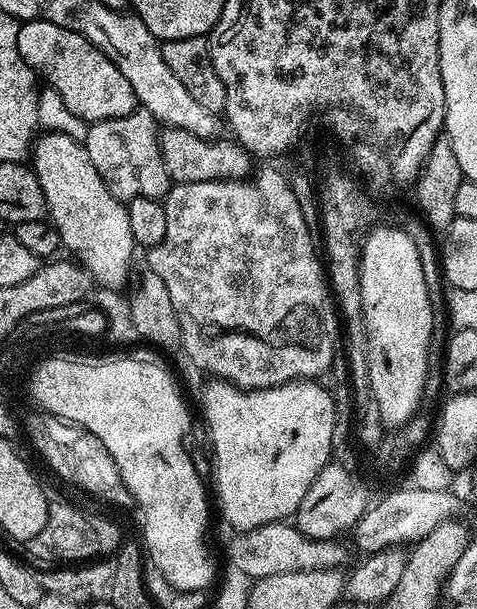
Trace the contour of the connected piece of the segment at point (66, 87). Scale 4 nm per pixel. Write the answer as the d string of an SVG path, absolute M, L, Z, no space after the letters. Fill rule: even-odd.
M29 20L20 23L17 34L17 50L21 58L46 83L61 94L65 106L77 117L88 122L121 118L134 112L137 101L125 74L113 66L113 62L97 46L73 30L53 26L53 22Z

